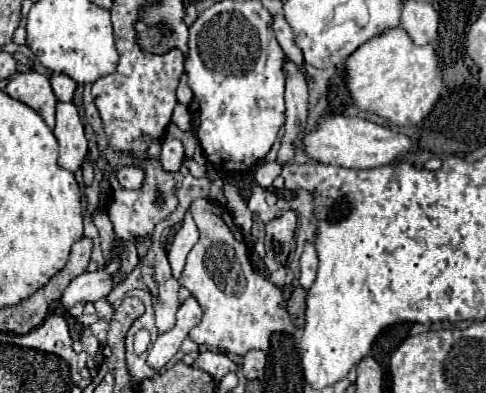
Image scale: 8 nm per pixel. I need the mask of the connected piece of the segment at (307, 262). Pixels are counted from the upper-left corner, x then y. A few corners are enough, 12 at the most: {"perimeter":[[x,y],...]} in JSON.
{"perimeter":[[313,244],[305,246],[299,284],[307,290],[317,276]]}

